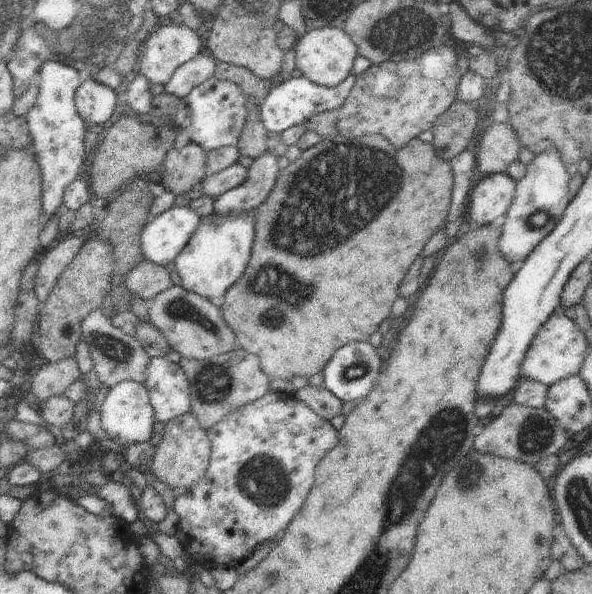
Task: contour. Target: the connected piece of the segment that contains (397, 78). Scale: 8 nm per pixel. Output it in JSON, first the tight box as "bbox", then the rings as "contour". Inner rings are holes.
{"bbox":[338,44,462,149],"contour":[[[441,44],[411,60],[393,63],[391,59],[381,65],[371,66],[365,71],[357,73],[356,82],[345,103],[339,109],[338,133],[346,138],[381,133],[397,149],[405,147],[407,141],[411,141],[413,137],[417,138],[423,131],[431,130],[437,117],[445,113],[456,101],[458,85],[462,78],[457,56],[453,47]]]}

